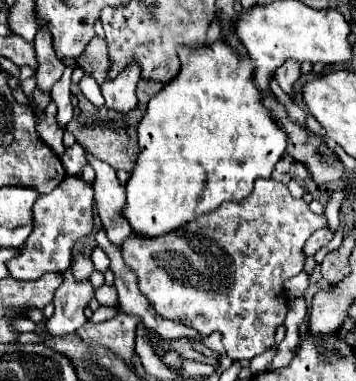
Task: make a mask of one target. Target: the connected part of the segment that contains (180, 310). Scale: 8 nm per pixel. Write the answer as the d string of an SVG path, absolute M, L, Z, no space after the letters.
M258 179L250 197L240 203L222 203L212 213L194 219L186 229L178 229L178 233L168 233L156 241L142 241L132 233L122 243L122 255L128 267L138 275L140 291L162 317L184 323L202 335L218 331L226 339L226 353L230 359L250 361L276 345L274 333L288 313L282 283L302 271L306 259L302 247L306 239L324 225L326 217L314 215L302 199L294 199L284 183Z

